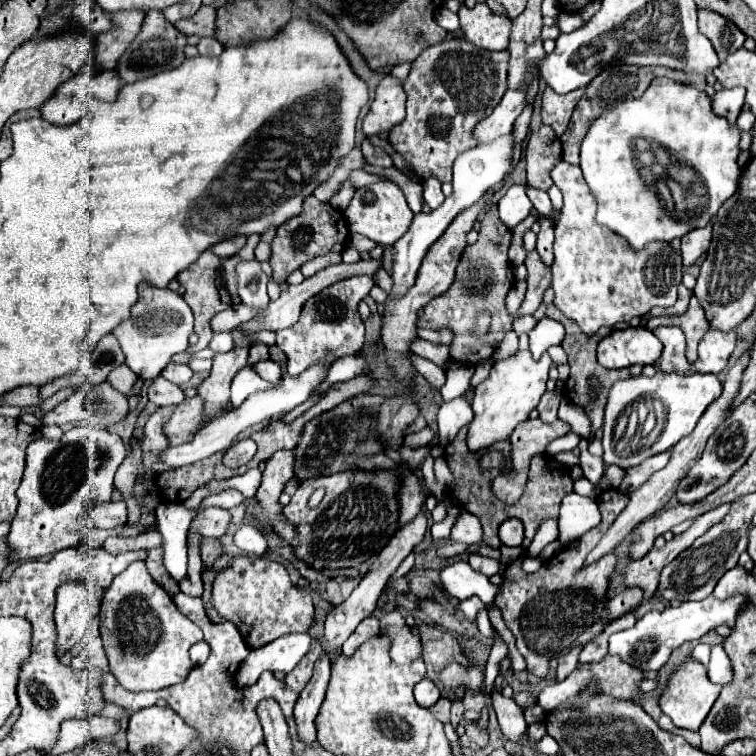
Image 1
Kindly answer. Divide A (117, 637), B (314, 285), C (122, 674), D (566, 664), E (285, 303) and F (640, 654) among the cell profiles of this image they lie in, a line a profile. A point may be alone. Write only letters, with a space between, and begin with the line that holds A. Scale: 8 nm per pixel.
A C
B E
D
F

